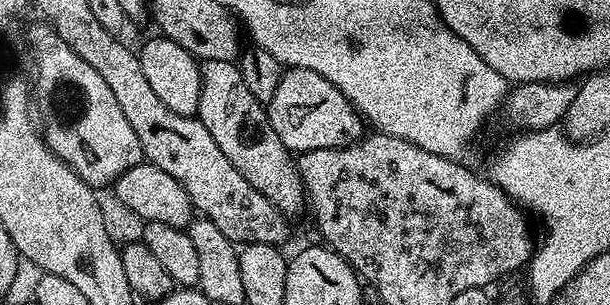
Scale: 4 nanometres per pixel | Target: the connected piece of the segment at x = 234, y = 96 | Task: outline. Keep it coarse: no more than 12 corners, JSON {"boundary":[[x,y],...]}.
{"boundary":[[233,60],[201,62],[196,114],[283,215],[308,205],[295,154]]}

